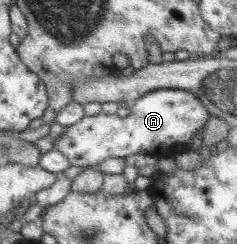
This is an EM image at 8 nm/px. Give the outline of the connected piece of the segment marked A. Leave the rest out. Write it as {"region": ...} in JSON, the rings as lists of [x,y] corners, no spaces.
{"region":[[[160,89],[149,92],[139,98],[132,105],[129,115],[122,117],[117,113],[104,114],[102,112],[92,116],[85,116],[80,122],[67,127],[53,143],[53,147],[64,153],[74,166],[94,166],[102,164],[109,158],[126,158],[130,154],[147,153],[160,157],[172,157],[189,148],[190,142],[196,134],[203,130],[213,114],[209,108],[192,91],[184,89]]]}

